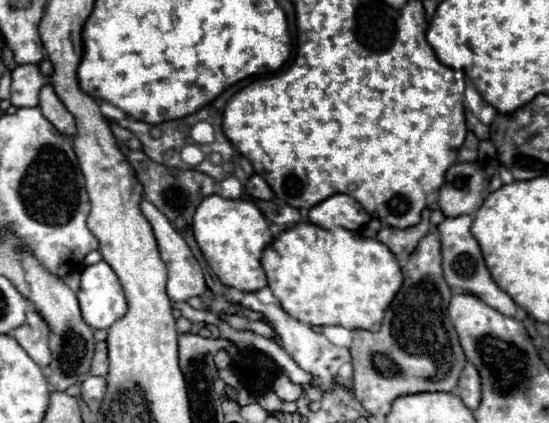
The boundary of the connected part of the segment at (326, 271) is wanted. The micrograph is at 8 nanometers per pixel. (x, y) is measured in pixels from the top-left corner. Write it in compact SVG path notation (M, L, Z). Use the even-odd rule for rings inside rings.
M299 222L287 230L283 230L271 246L265 248L261 266L267 274L269 288L273 290L275 298L283 306L283 310L305 322L305 324L339 324L345 328L363 328L363 330L379 330L383 312L395 298L397 290L401 288L403 274L395 254L385 246L379 244L375 238L365 238L357 232L335 228L325 230L311 222Z

